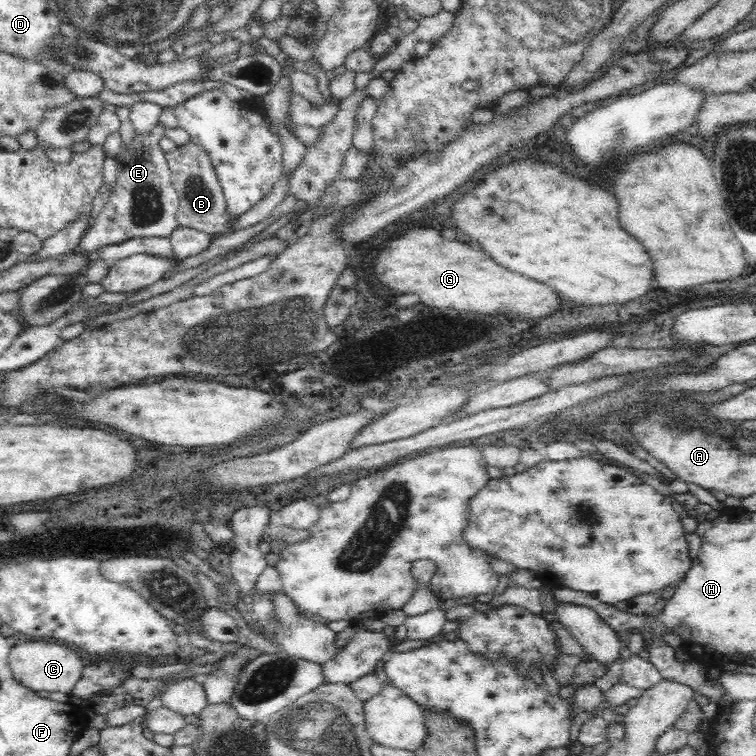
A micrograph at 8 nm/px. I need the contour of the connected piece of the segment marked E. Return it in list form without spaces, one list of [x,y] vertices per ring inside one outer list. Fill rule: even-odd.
[[[162,122],[151,130],[151,133],[137,133],[134,141],[121,153],[115,156],[117,162],[117,181],[112,194],[101,214],[74,248],[75,252],[90,252],[104,244],[124,242],[124,239],[143,237],[170,237],[179,226],[177,209],[179,197],[173,185],[166,153],[160,149]]]

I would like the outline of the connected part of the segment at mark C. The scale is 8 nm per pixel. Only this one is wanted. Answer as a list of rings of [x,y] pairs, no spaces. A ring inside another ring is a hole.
[[[22,642],[11,646],[8,664],[15,680],[32,691],[61,692],[70,694],[81,680],[87,658],[75,648],[52,642]]]

